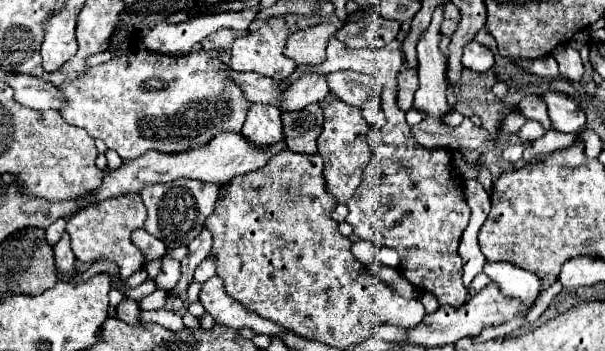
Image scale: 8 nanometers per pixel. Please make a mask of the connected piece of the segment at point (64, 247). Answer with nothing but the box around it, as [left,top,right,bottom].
[54,232,74,276]

